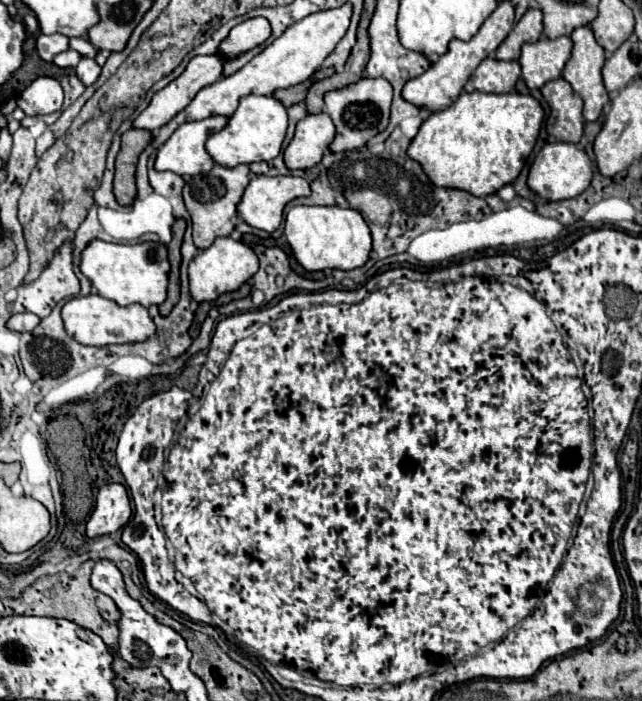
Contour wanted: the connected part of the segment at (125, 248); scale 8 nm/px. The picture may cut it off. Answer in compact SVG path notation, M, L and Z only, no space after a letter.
M96 239L82 251L80 271L98 289L100 297L116 301L118 305L138 303L142 307L150 307L150 305L162 305L166 299L170 263L166 255L166 245L162 243L146 241L136 245L122 245Z

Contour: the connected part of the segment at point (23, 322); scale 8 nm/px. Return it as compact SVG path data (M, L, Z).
M16 313L8 319L6 327L12 329L12 331L20 331L20 333L26 333L26 331L32 331L40 325L40 317L38 315L32 315L32 313Z

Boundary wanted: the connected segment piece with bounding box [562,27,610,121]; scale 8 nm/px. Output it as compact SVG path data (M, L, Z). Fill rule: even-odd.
M578 27L570 37L574 41L574 49L572 49L570 61L564 67L562 77L582 97L582 101L584 101L584 119L586 121L596 121L602 115L604 105L610 101L608 91L604 89L604 83L602 83L602 67L604 67L604 61L606 61L606 51L596 43L590 27Z

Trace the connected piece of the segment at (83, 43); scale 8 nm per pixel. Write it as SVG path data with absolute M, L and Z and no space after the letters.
M72 37L70 39L70 47L74 51L78 51L82 57L90 57L90 59L94 59L96 53L98 53L98 49L92 47L92 43L88 39L76 39L76 37Z

